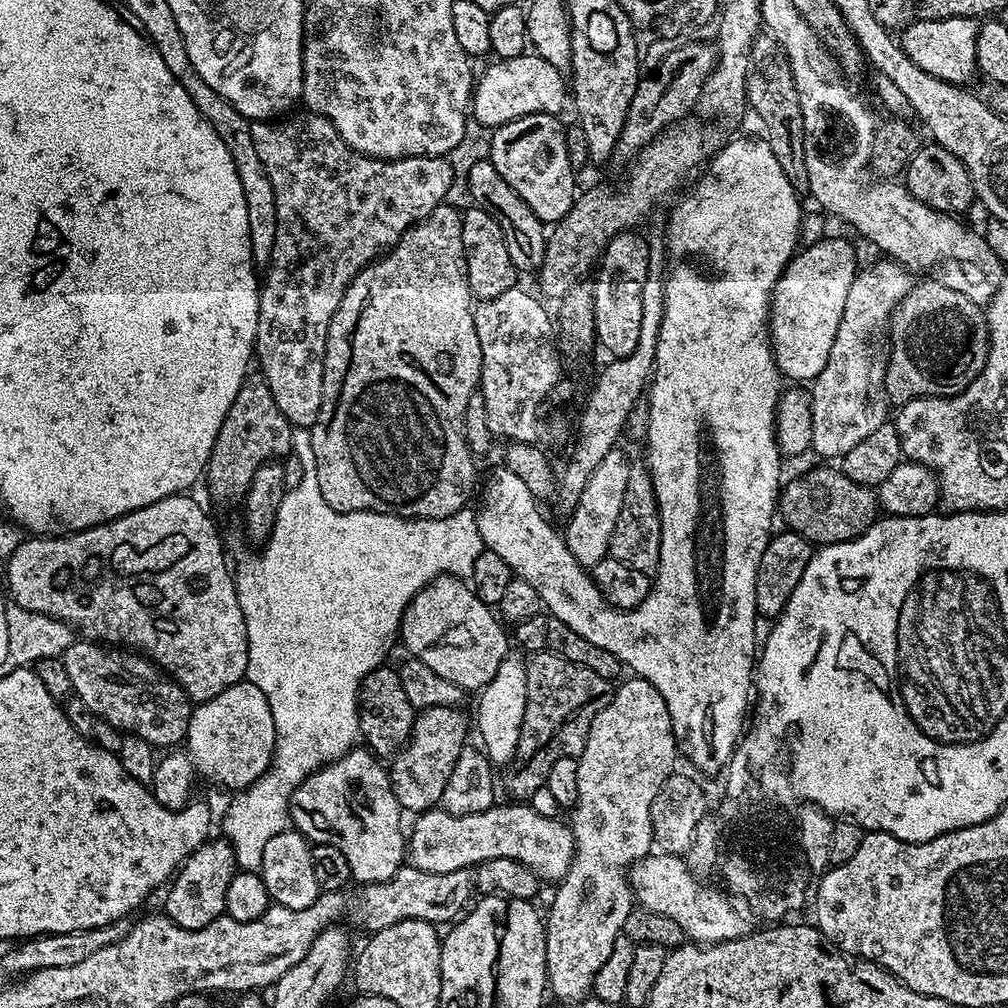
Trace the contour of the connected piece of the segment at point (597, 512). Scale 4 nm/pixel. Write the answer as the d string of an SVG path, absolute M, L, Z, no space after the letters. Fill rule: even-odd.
M620 448L612 449L598 464L597 470L590 476L582 497L576 503L575 510L569 515L567 530L564 530L564 548L575 563L593 568L598 561L609 553L609 540L613 536L614 525L618 522L622 502L625 500L626 485L632 473L632 462Z

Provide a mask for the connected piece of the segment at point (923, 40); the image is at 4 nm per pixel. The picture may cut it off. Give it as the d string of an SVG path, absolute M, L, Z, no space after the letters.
M951 16L948 19L923 18L911 21L899 35L900 46L916 68L929 76L964 86L977 71L977 38L981 21L972 16Z

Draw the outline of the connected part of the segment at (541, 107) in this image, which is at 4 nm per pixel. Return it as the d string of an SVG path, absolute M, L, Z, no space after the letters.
M525 54L492 63L496 64L490 65L481 76L479 73L470 101L471 115L478 123L495 130L500 127L496 120L506 123L535 112L563 113L566 80L550 62L535 54Z

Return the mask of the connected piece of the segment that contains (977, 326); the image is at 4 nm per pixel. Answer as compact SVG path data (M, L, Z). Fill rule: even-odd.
M924 278L913 283L912 288L896 304L892 311L892 320L901 320L900 329L890 336L890 351L886 366L886 394L889 405L901 406L914 399L926 399L928 396L956 396L978 378L982 366L986 366L988 357L988 321L981 305L966 298L936 278Z

